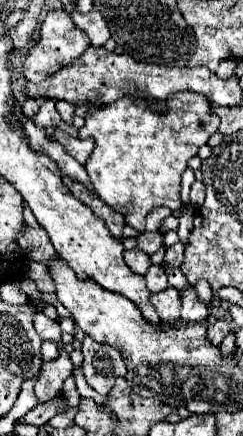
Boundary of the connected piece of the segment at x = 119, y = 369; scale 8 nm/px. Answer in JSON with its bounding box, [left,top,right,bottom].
[82,335,126,395]

